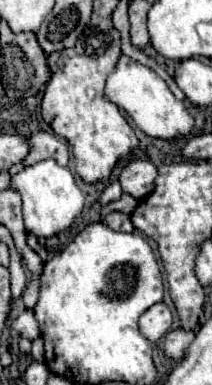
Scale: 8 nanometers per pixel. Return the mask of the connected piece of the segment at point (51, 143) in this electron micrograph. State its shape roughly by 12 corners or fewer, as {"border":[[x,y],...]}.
{"border":[[38,131],[26,137],[30,151],[22,165],[56,159],[68,165],[64,139]]}

